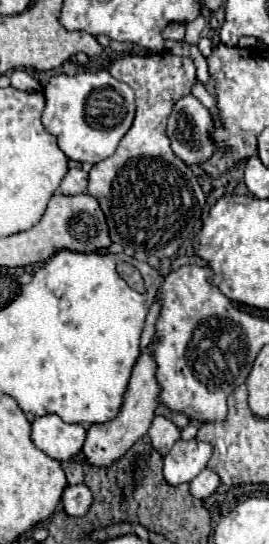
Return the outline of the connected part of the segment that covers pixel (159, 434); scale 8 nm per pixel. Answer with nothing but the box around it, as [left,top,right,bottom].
[149,415,181,455]

